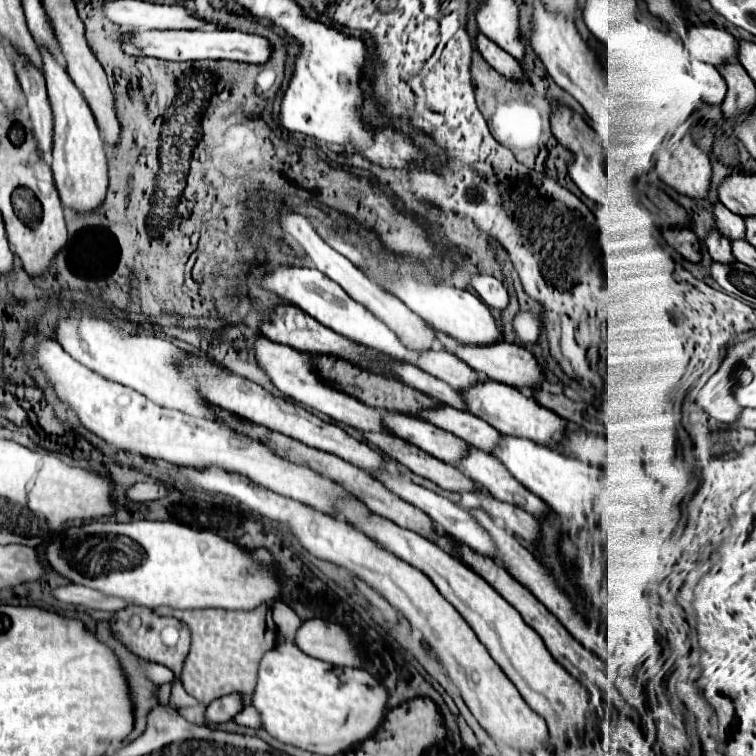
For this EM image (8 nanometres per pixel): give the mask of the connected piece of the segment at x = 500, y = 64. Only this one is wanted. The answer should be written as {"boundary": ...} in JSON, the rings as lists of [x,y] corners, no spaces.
{"boundary":[[[476,33],[476,47],[480,51],[480,55],[504,77],[510,79],[520,79],[522,77],[522,69],[518,65],[518,61],[514,57],[510,57],[510,53],[506,53],[504,49],[500,49],[498,45],[494,45],[494,41],[490,41],[484,33]]]}

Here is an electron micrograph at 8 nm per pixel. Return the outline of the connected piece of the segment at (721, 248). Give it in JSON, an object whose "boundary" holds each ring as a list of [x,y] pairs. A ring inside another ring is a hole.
{"boundary":[[[714,227],[708,231],[708,235],[704,239],[704,247],[714,261],[726,261],[726,263],[734,261],[732,251],[730,251],[730,241],[724,235],[720,235],[718,229],[714,229]]]}

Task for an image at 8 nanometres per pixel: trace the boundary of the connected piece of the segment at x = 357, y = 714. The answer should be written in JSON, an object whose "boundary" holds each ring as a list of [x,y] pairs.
{"boundary":[[[284,643],[268,651],[258,667],[258,681],[252,693],[252,707],[258,711],[262,729],[286,745],[318,755],[342,755],[350,745],[370,737],[382,723],[386,713],[386,689],[370,673],[352,667],[338,667],[314,659],[296,649],[294,643]]]}

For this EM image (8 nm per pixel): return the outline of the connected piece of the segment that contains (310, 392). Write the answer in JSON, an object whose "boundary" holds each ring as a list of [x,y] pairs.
{"boundary":[[[258,335],[254,339],[252,351],[254,351],[254,359],[256,359],[258,367],[266,373],[270,383],[286,399],[292,399],[296,405],[302,405],[302,407],[314,409],[318,413],[324,413],[330,419],[334,419],[338,423],[344,423],[344,425],[350,425],[350,427],[356,427],[360,431],[384,431],[384,433],[388,433],[386,429],[382,429],[382,421],[380,421],[378,409],[372,409],[372,407],[364,405],[362,401],[358,401],[354,397],[348,397],[342,391],[330,389],[330,385],[322,383],[322,379],[314,371],[314,357],[310,357],[306,353],[300,353],[300,351],[288,347],[288,345],[274,343],[274,341],[270,341],[270,339],[262,337],[262,335]]]}

